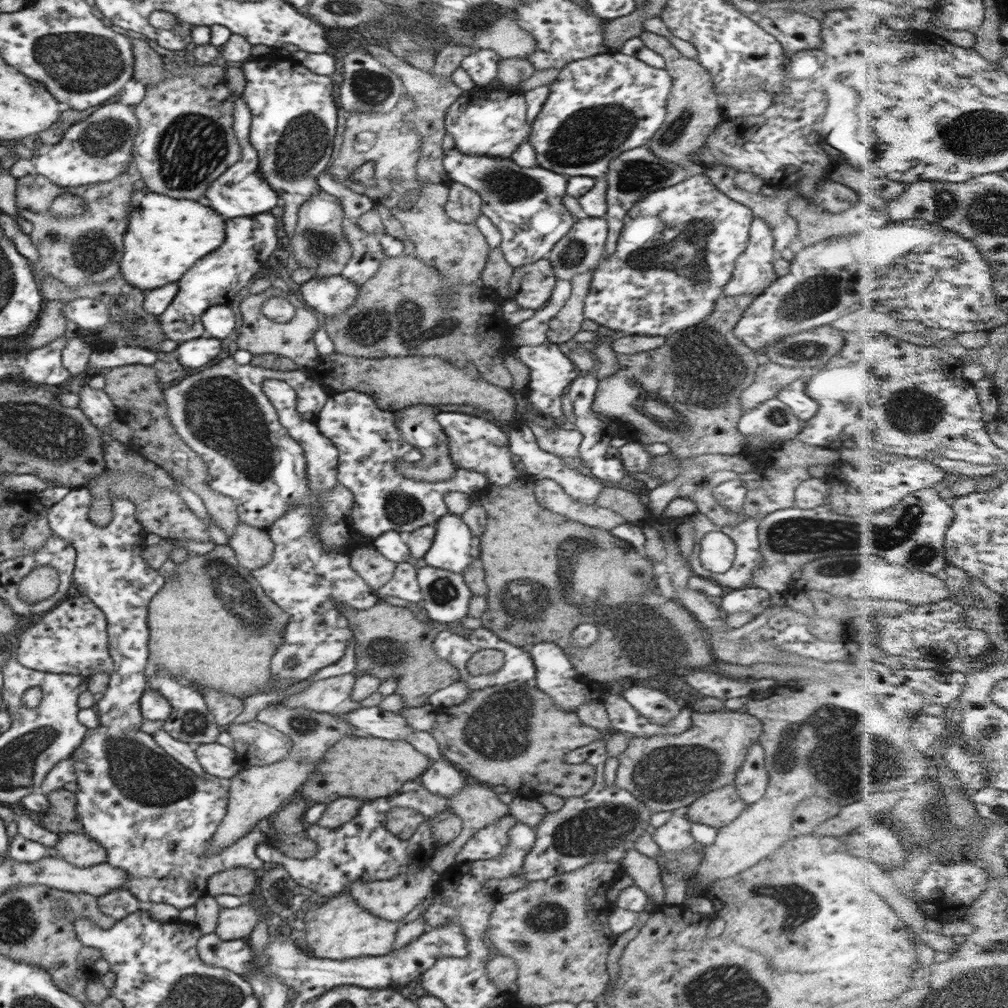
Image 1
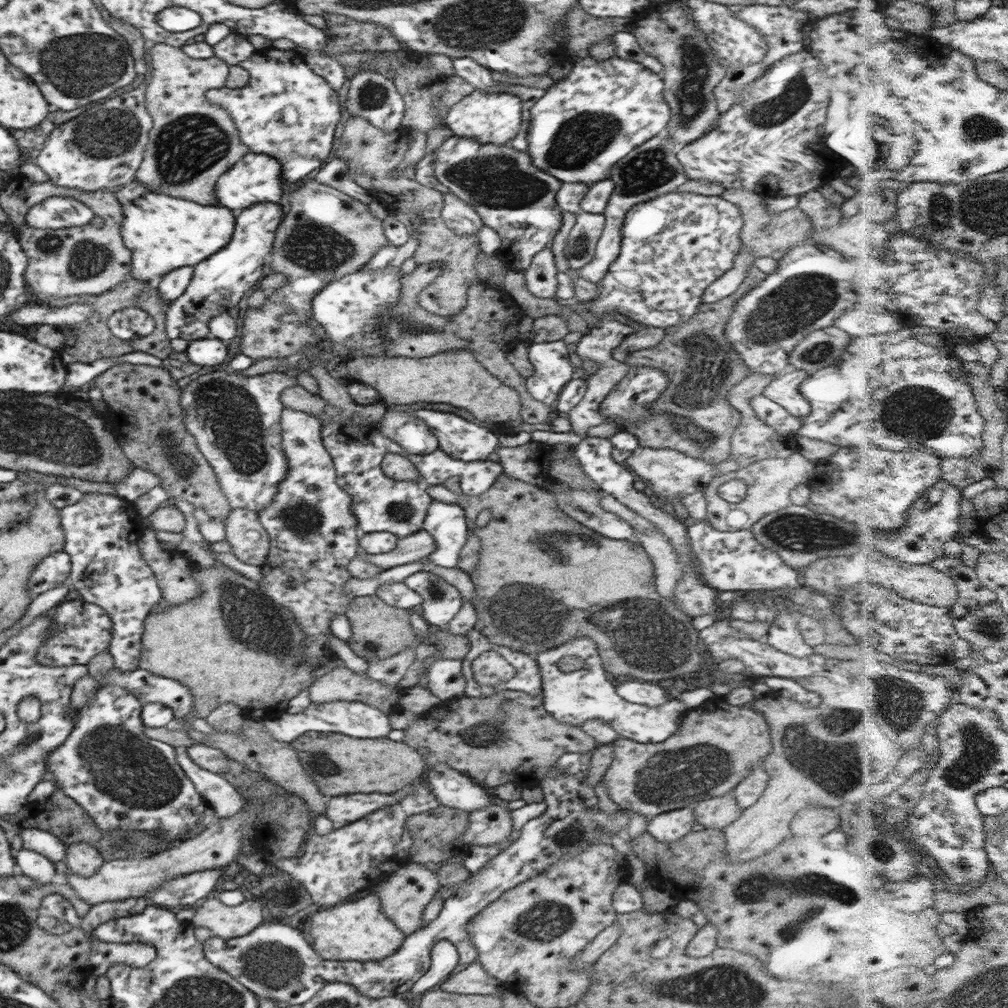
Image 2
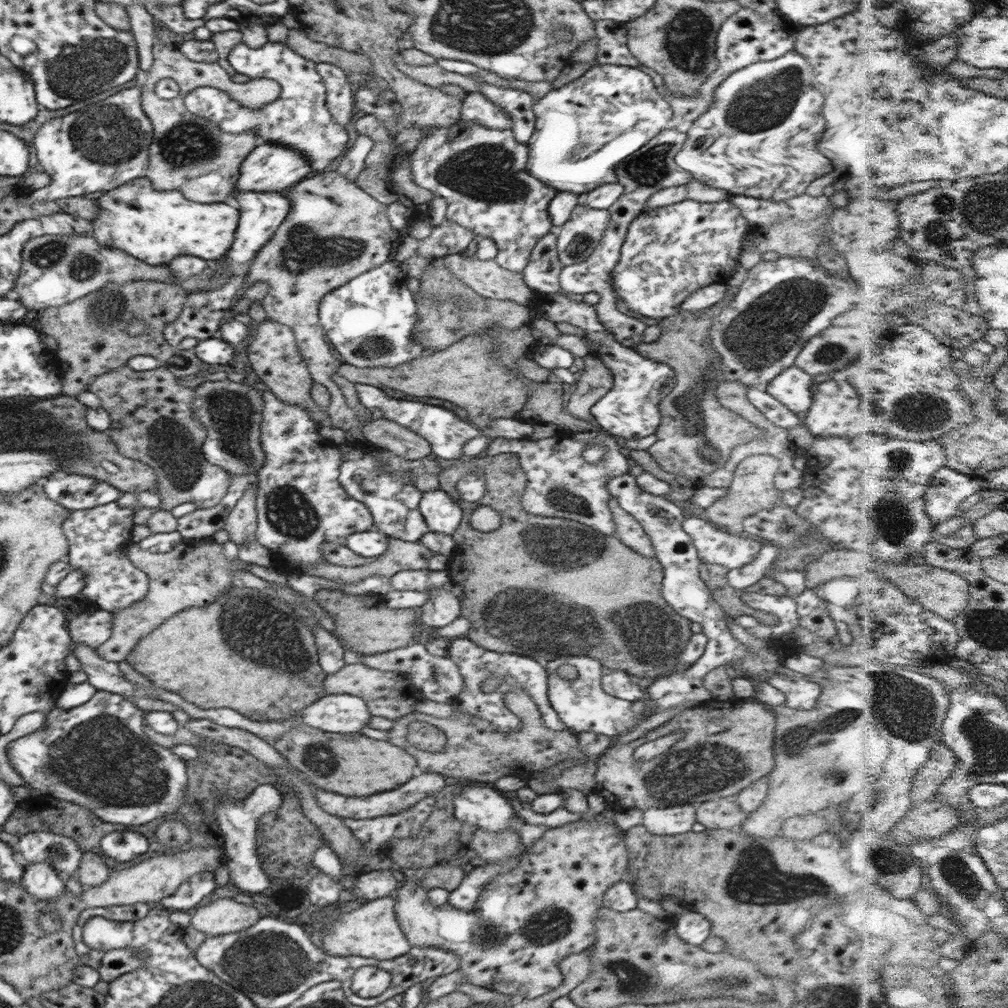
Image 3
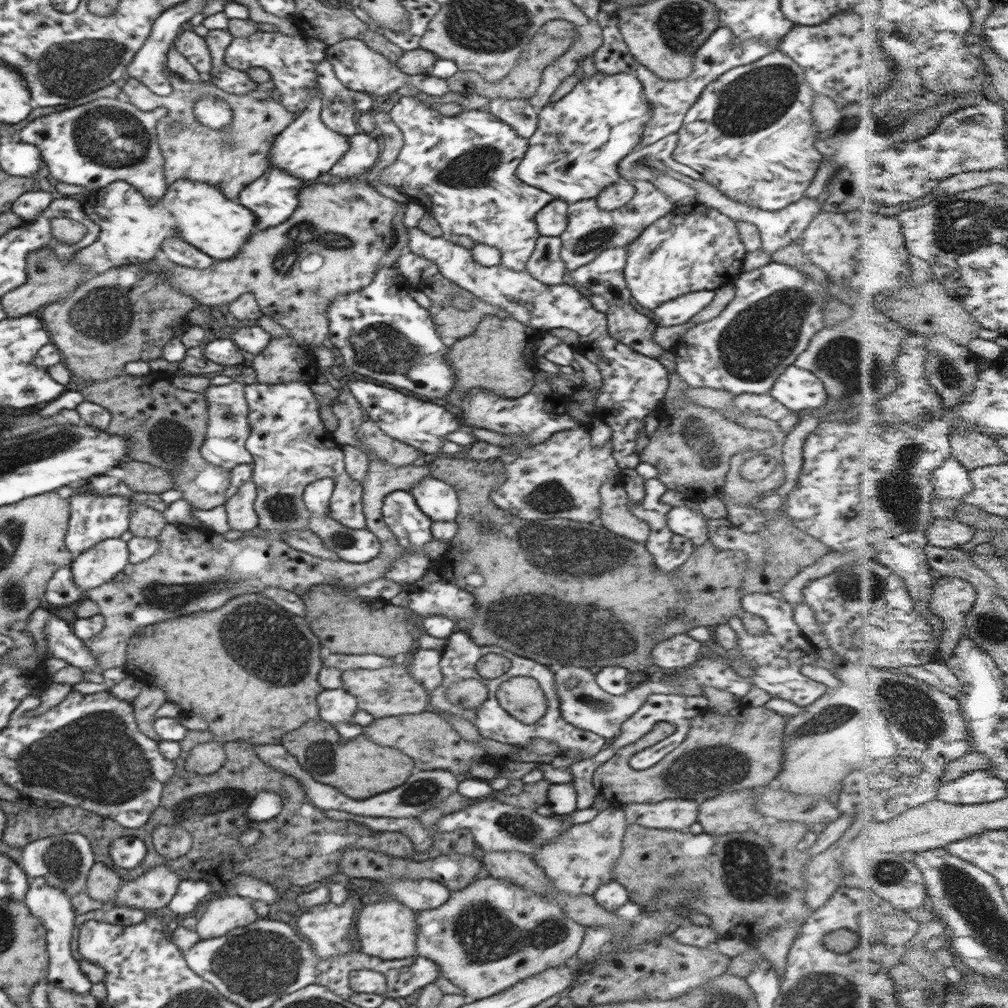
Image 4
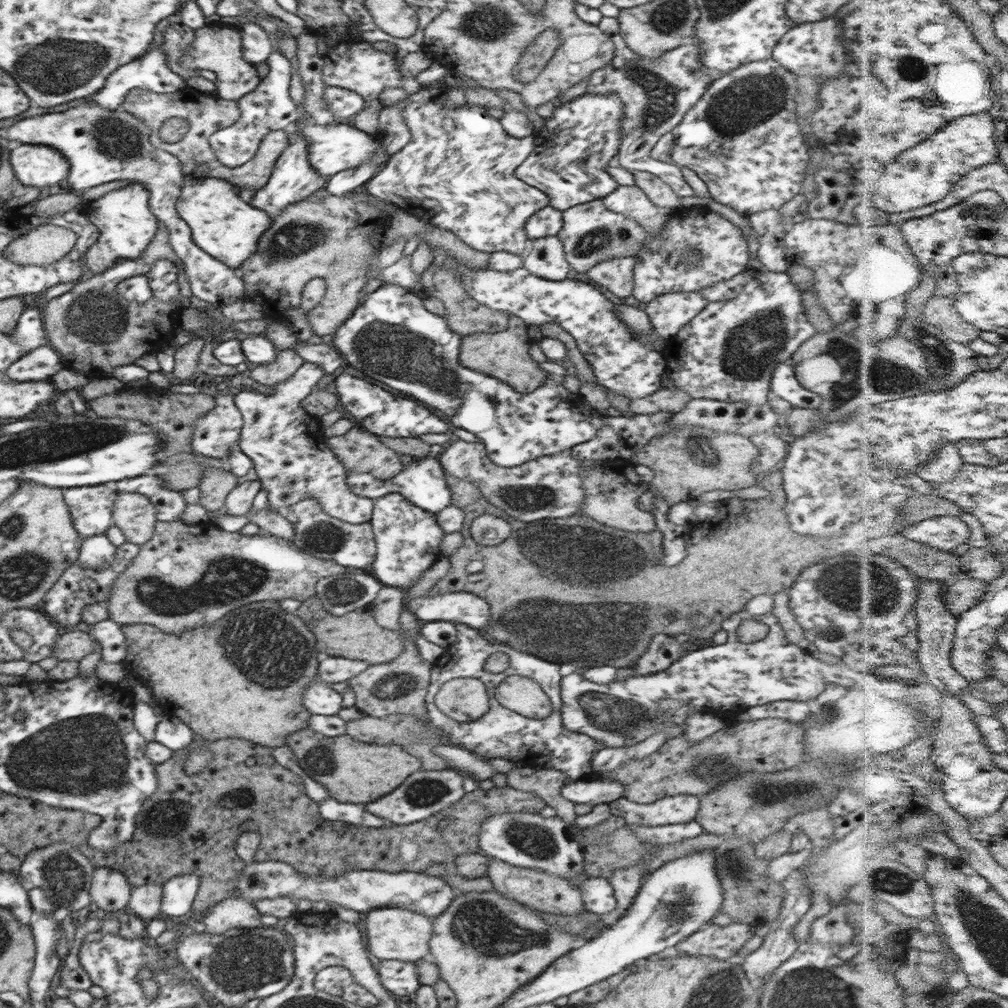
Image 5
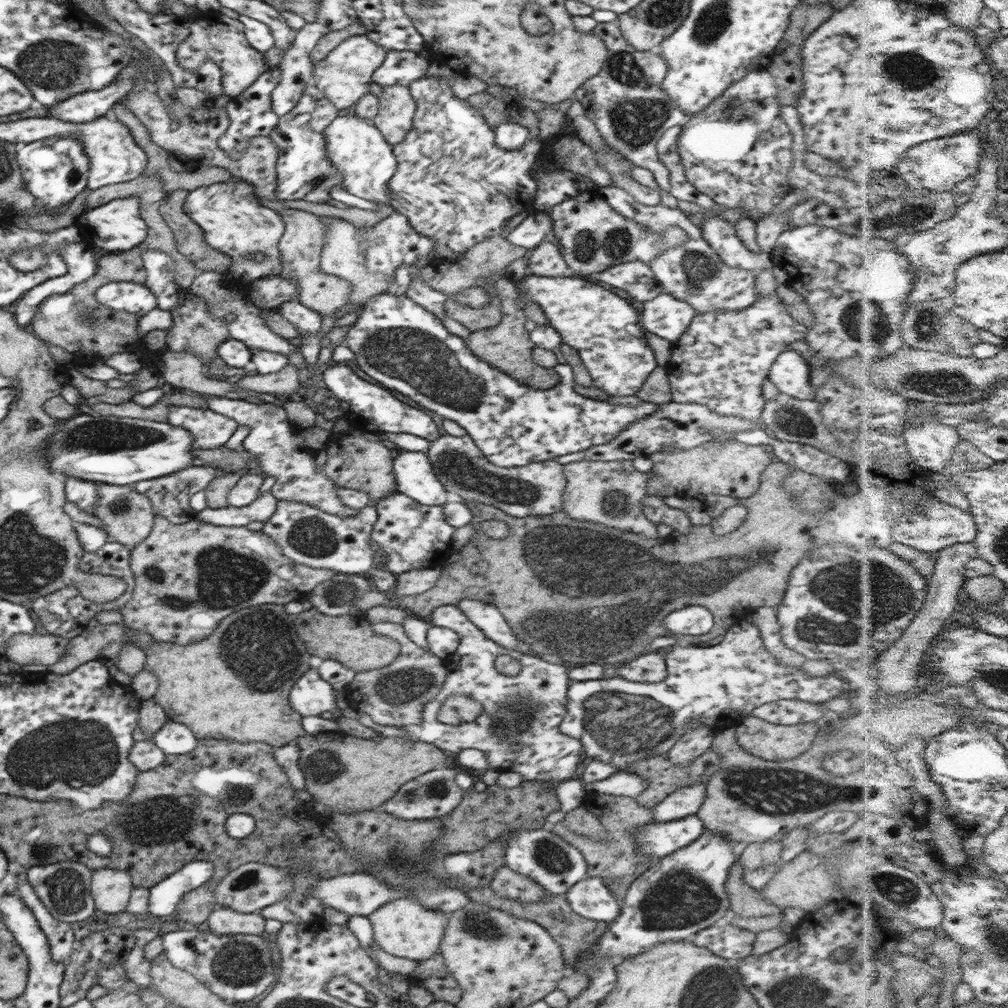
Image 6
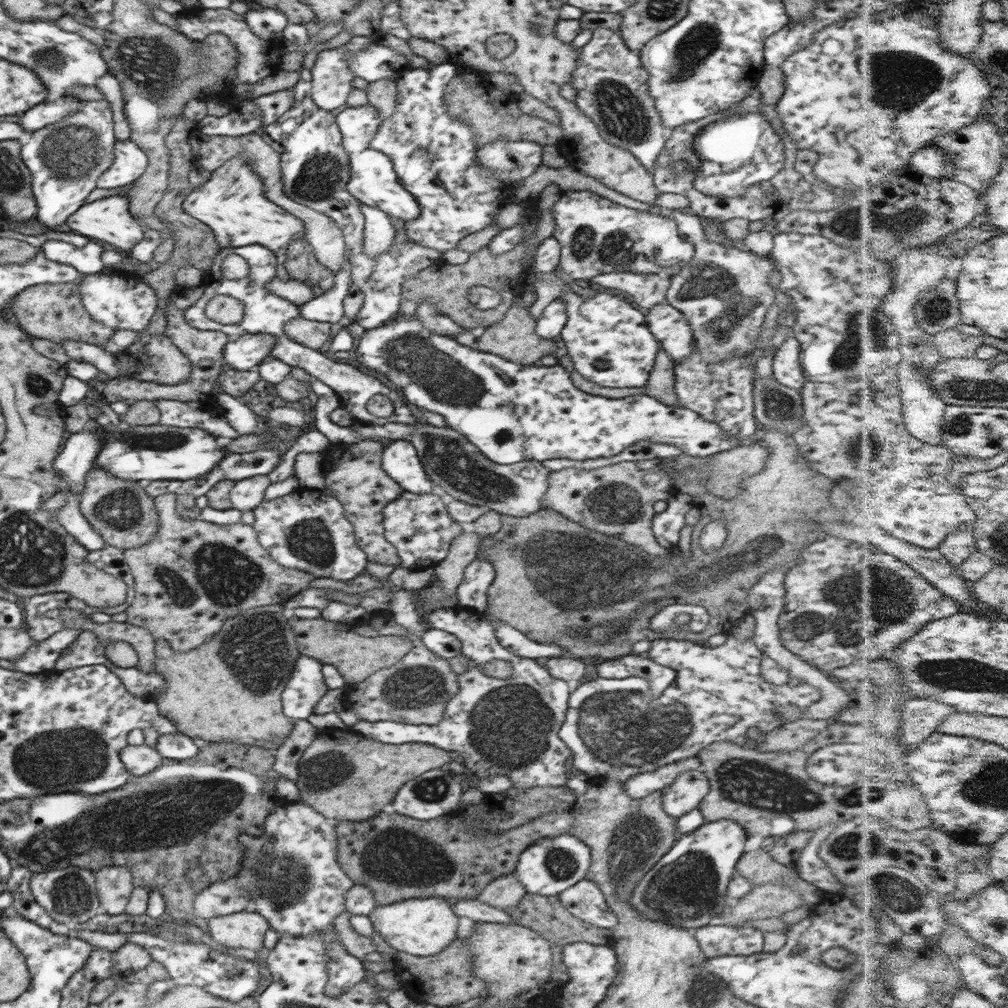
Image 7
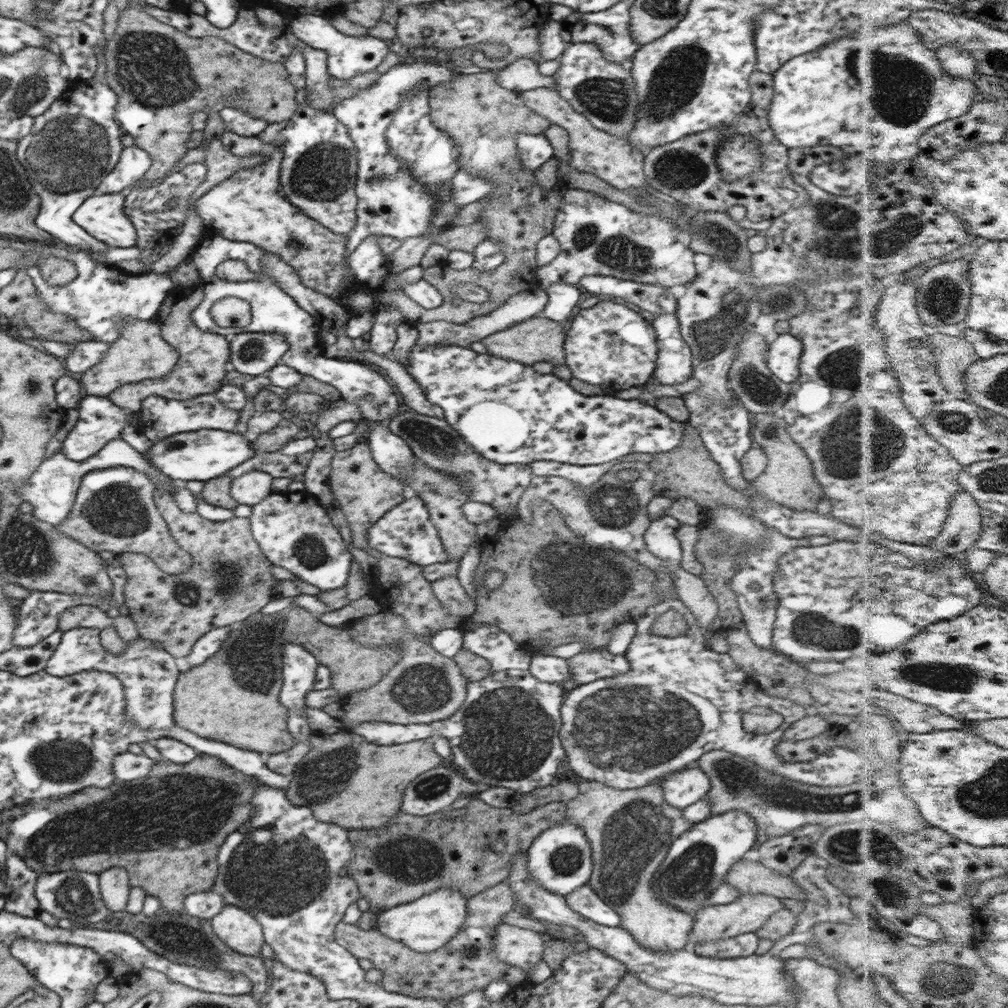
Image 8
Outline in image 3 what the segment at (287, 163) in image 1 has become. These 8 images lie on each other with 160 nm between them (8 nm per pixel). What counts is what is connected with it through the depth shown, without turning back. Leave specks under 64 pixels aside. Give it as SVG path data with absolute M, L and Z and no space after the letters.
M265 42L257 48L239 43L230 48L226 59L237 73L243 73L253 79L274 80L280 86L278 97L257 111L249 111L222 90L212 86L197 86L183 97L183 104L191 114L206 118L217 125L221 132L237 134L241 131L253 131L259 142L291 147L310 162L313 173L322 172L343 154L343 150L347 150L345 142L349 142L349 138L345 129L334 123L327 110L324 82L315 70L316 63L279 42Z

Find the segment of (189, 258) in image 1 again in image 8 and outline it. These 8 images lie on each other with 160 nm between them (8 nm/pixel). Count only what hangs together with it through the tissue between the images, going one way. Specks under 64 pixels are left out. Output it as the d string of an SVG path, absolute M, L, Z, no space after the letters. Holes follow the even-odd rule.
M225 130L219 139L223 147L227 148L231 154L235 156L249 156L251 154L262 154L268 156L269 159L259 165L249 169L241 169L235 172L229 178L223 180L219 184L212 186L209 192L204 192L195 202L194 209L202 218L204 226L209 226L214 230L215 234L222 236L230 241L235 242L251 242L263 250L276 254L285 264L295 271L299 280L307 287L324 294L326 297L332 298L343 308L349 310L348 306L343 304L349 295L361 288L360 283L353 277L346 277L348 274L344 267L344 252L346 249L348 237L331 232L328 228L321 226L316 220L305 216L300 210L297 210L293 204L289 204L287 199L281 198L277 194L279 165L282 159L282 150L279 145L273 146L271 143L259 140L257 136L246 137L239 136L233 132ZM123 193L93 194L87 197L72 214L72 221L90 237L100 240L108 247L127 248L136 244L134 226L122 211Z

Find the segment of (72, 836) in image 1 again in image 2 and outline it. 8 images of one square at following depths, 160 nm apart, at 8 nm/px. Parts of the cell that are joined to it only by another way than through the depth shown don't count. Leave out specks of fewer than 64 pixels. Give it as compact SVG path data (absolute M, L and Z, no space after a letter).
M85 842L67 845L63 862L67 865L69 873L81 877L89 877L95 874L104 863L101 854Z

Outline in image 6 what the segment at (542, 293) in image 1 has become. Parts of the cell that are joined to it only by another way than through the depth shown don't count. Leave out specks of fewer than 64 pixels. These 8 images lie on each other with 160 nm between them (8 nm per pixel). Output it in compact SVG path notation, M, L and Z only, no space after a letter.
M550 239L543 240L530 249L527 268L531 274L540 277L562 277L563 273L568 272L565 261Z

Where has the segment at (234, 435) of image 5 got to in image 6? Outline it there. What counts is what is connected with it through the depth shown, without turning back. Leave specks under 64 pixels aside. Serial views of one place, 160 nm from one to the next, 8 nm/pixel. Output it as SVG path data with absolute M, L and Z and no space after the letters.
M171 406L169 408L167 423L171 424L171 426L184 428L191 434L191 438L193 438L193 441L191 441L192 450L215 450L215 448L223 447L233 435L237 426L233 419L211 410L181 406Z

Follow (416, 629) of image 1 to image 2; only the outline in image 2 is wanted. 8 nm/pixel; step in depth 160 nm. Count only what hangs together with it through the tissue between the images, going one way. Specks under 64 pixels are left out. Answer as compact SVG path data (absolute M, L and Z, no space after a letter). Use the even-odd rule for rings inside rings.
M377 595L355 597L352 603L348 604L345 615L350 622L351 629L347 644L357 657L366 662L389 658L401 652L405 647L415 647L421 642L440 646L446 635L450 633L445 626L429 625L427 637L425 639L416 638L409 625L409 609L387 606ZM353 604L355 604L355 608L361 608L361 616L367 616L367 620L359 620L359 616L357 616L359 612L353 612Z

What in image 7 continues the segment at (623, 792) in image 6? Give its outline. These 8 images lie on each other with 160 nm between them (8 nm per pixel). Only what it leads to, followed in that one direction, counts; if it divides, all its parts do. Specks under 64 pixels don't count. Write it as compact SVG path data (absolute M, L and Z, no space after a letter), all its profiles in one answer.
M696 756L657 767L651 772L629 776L621 784L631 798L641 798L655 791L664 791L680 772L692 769L700 769L700 760Z

